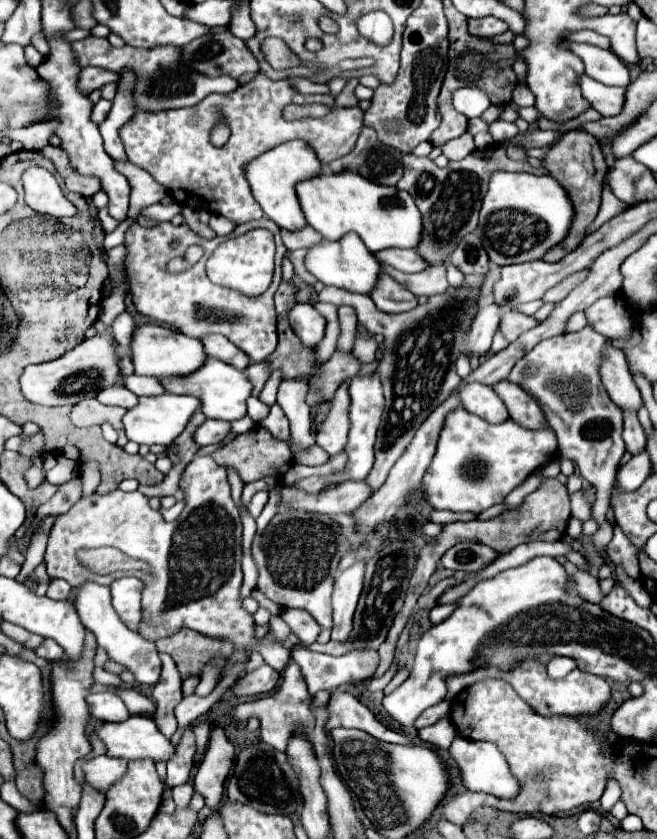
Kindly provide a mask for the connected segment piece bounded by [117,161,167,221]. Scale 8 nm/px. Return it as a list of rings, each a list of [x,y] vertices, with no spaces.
[[[127,161],[125,165],[117,165],[117,169],[127,177],[131,185],[131,203],[127,213],[131,221],[137,221],[145,207],[159,203],[167,195],[165,189],[161,189],[161,185],[157,185],[157,181],[153,181],[153,177],[149,177],[149,173],[145,173],[137,165]]]

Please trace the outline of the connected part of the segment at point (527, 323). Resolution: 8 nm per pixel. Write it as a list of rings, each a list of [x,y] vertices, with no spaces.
[[[505,311],[501,317],[501,325],[499,331],[503,333],[503,337],[513,343],[521,333],[533,329],[535,325],[539,325],[541,321],[537,321],[533,315],[523,315],[517,311]]]

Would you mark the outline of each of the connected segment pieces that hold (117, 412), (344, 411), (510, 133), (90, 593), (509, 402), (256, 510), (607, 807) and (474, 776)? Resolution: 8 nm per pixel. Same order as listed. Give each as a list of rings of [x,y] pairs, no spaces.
[[[85,399],[71,409],[71,419],[77,427],[111,423],[113,429],[121,433],[121,442],[117,442],[120,447],[124,447],[128,442],[123,423],[121,423],[123,415],[125,415],[123,407],[107,407],[107,405],[101,405],[97,399]]]
[[[349,381],[341,383],[341,387],[335,391],[331,399],[329,413],[325,421],[321,423],[321,429],[317,431],[317,445],[323,447],[329,455],[339,453],[347,445],[347,433],[349,433]]]
[[[497,119],[495,123],[489,125],[489,133],[491,133],[491,137],[493,137],[495,143],[505,143],[505,141],[513,139],[519,133],[519,129],[513,123],[507,123],[507,121]]]
[[[85,581],[77,587],[77,597],[75,597],[75,607],[77,613],[81,617],[81,623],[97,637],[97,643],[107,651],[109,659],[125,665],[139,683],[145,685],[155,685],[159,681],[159,673],[161,673],[161,659],[159,659],[159,651],[155,647],[153,641],[141,637],[139,633],[127,629],[125,625],[121,625],[121,619],[117,617],[115,609],[111,607],[111,595],[109,595],[109,587],[99,585],[95,581]]]
[[[503,379],[495,385],[491,385],[491,389],[505,403],[505,407],[509,411],[509,417],[513,421],[517,421],[519,425],[539,429],[547,423],[543,413],[541,413],[541,407],[537,405],[537,401],[533,401],[533,397],[529,397],[529,393],[525,393],[519,385]]]
[[[258,491],[252,498],[251,503],[248,505],[248,510],[253,518],[257,518],[264,506],[267,503],[267,497],[269,497],[269,493],[267,491]]]
[[[609,781],[609,785],[605,787],[603,797],[599,799],[601,809],[603,809],[605,813],[609,813],[609,811],[611,811],[611,807],[613,807],[613,805],[619,801],[619,797],[621,797],[621,789],[619,789],[617,781]]]
[[[457,737],[453,741],[453,745],[449,747],[449,755],[457,765],[459,775],[461,775],[461,783],[467,791],[481,791],[481,793],[489,793],[495,797],[505,797],[505,799],[513,797],[517,793],[517,781],[509,773],[509,765],[507,765],[505,757],[497,751],[497,747],[493,743],[469,741],[469,739]]]

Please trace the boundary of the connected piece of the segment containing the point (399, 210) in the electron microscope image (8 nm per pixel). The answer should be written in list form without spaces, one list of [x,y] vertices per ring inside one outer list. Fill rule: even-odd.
[[[329,171],[321,173],[321,177],[315,175],[299,181],[295,191],[307,223],[321,233],[323,239],[337,241],[341,235],[355,231],[371,253],[389,247],[417,247],[421,235],[421,213],[413,197],[397,187],[371,183],[353,171]]]

